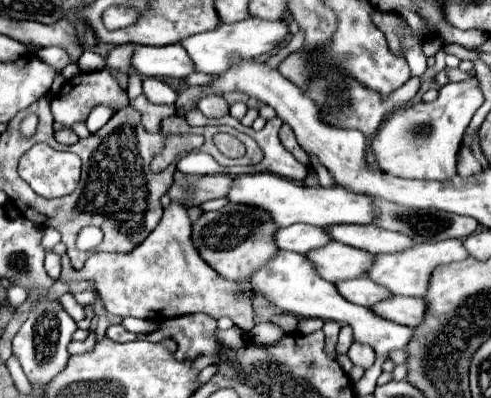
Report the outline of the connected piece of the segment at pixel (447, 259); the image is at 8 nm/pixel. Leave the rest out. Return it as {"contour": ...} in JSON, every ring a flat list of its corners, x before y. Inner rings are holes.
{"contour":[[444,239,438,243,420,243,406,251,394,253,394,255,376,255,374,267,370,269,368,277,376,283,382,283,388,287,394,295,410,295,410,297,424,297,428,291,430,275,436,267,448,265,454,261,464,261,468,257,468,251,464,249,460,239]]}

